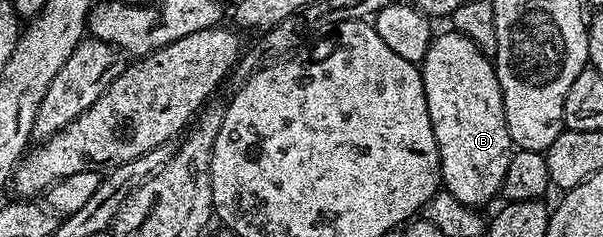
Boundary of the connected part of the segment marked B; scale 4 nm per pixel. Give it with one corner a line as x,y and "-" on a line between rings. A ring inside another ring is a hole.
449,29
446,30
446,35
439,34
430,42
429,47
426,49
426,55
419,66
421,68
421,80
425,86
425,96
427,97
427,109
431,117
431,129
435,133
435,141
437,142
437,152
441,158
441,181
446,192
449,192
457,199
474,209
480,208
480,203
485,203
494,194
495,196
501,190
501,181
507,171
507,165
511,161
513,152
513,139
509,135
507,129
507,121
505,120
505,110
503,109
503,93
501,86
497,80
497,68
494,60
490,56
485,55
473,42
463,35
457,34
456,31

